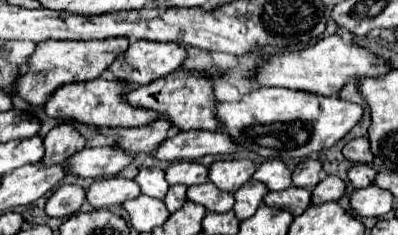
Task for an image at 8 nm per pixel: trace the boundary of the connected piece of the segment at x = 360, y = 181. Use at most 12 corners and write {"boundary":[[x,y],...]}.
{"boundary":[[354,164],[348,178],[354,188],[374,182],[376,170],[366,164]]}

